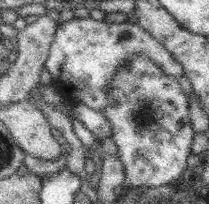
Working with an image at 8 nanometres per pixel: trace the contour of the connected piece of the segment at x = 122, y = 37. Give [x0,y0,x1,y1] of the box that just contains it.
[45,18,183,111]

